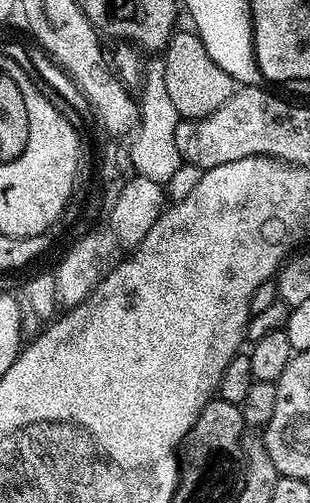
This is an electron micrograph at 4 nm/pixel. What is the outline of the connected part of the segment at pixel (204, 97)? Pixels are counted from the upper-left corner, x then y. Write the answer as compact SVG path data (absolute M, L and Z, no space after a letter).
M195 31L173 32L168 47L162 53L162 59L165 64L167 93L170 94L180 118L200 120L203 116L218 110L222 102L226 102L236 93L237 82L211 58L206 46L203 45L202 38Z

